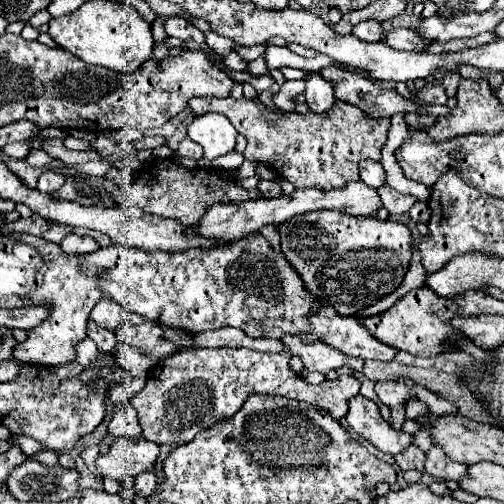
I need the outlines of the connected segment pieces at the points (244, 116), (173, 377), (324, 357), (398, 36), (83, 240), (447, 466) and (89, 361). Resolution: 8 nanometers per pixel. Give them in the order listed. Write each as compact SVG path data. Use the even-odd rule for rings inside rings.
M192 98L190 110L200 116L208 112L220 112L228 116L238 134L246 136L248 146L244 157L247 160L262 160L270 164L284 180L296 188L314 186L320 190L342 188L346 182L358 180L358 164L366 158L380 160L380 150L387 141L391 125L389 118L373 119L360 108L344 102L336 102L326 114L284 114L270 112L260 102L246 98Z
M182 348L166 356L150 370L146 386L132 398L142 436L156 444L186 444L198 432L234 416L252 394L288 396L324 408L336 420L344 418L346 404L358 394L360 382L352 376L338 376L322 384L308 384L288 366L288 360L282 354L246 348Z
M284 336L282 338L284 344L288 346L288 350L296 356L300 356L304 360L304 368L306 370L318 370L318 372L328 372L332 368L340 368L340 366L348 366L352 370L362 370L364 360L354 358L354 356L344 356L342 352L336 352L334 348L328 348L328 344L324 342L316 342L316 344L302 344L298 336Z
M396 28L396 30L390 30L384 38L384 42L396 50L414 50L414 52L420 52L428 42L422 40L418 36L416 30L408 30L408 28Z
M68 234L68 236L60 242L60 248L62 248L66 254L90 254L90 252L96 252L96 250L100 248L100 244L98 244L94 238L88 238L88 236Z
M432 446L428 450L428 460L426 460L426 474L438 478L438 480L462 480L464 472L468 470L468 466L454 462L452 458L444 456L442 448Z
M90 338L82 340L82 342L76 346L76 352L78 352L76 362L78 362L78 364L82 364L82 368L90 368L90 366L96 362L98 348L96 348L96 344L94 344Z

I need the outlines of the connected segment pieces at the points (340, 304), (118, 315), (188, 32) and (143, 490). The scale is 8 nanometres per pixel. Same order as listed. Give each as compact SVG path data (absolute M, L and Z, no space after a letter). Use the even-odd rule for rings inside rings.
M308 212L278 226L282 252L314 296L314 308L332 306L342 316L358 314L366 306L396 290L410 262L412 234L392 220L348 216L344 212Z
M100 300L90 314L90 320L94 320L98 326L102 328L118 328L120 324L126 322L128 310L120 308L120 304L116 304L116 300Z
M168 18L164 22L164 28L166 28L166 34L168 36L180 38L182 42L186 42L186 40L194 40L198 44L204 42L204 32L200 32L190 20L184 20L184 18Z
M140 472L140 476L136 476L136 496L150 496L156 490L156 474L152 472Z

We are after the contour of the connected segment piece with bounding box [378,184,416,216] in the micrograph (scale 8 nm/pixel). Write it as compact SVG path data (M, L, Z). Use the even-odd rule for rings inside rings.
M388 184L380 186L380 188L378 188L378 194L380 194L380 200L382 200L384 208L386 208L392 216L402 216L402 214L406 214L406 212L412 208L412 204L416 202L414 196L400 194L400 192L396 192L394 188L390 188Z

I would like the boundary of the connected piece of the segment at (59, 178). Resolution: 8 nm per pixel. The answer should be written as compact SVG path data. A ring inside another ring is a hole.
M46 170L38 178L38 190L44 192L44 194L52 194L52 192L56 192L64 184L64 180L66 180L66 176L62 172Z

